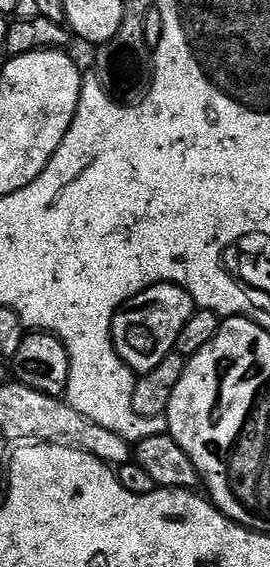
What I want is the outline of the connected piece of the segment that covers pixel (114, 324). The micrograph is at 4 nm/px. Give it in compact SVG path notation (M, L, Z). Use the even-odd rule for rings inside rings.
M154 285L149 287L144 293L139 293L133 300L128 301L111 321L111 340L115 343L117 355L136 375L153 371L153 367L157 367L157 363L161 363L161 359L165 359L165 355L175 352L177 335L181 335L181 327L185 327L185 323L189 323L189 319L196 312L195 301L180 285Z

